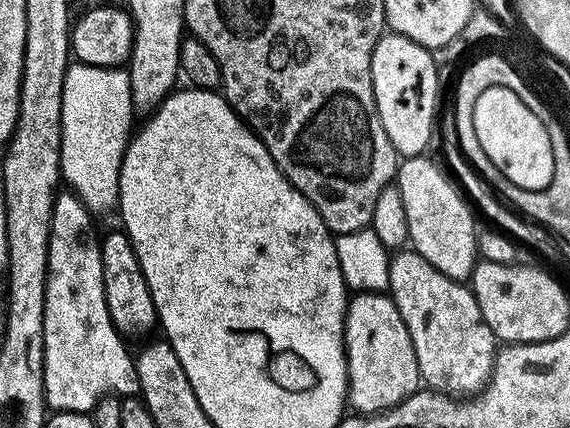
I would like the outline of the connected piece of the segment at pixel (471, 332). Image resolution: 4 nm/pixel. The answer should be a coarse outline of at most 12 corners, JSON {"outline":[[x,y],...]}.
{"outline":[[409,247],[387,291],[422,382],[470,397],[497,340],[474,292]]}

